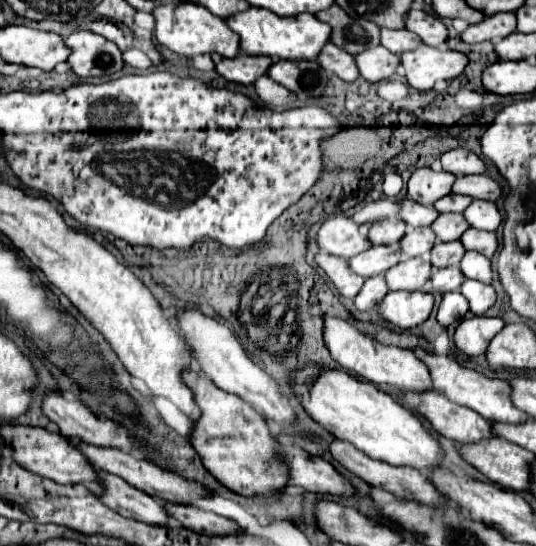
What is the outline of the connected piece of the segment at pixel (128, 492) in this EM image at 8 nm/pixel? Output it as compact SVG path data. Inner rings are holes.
M101 472L103 478L103 488L105 494L101 500L115 512L123 514L125 518L133 518L145 524L159 524L159 526L169 526L169 514L165 510L165 504L139 488L131 486L119 476Z

